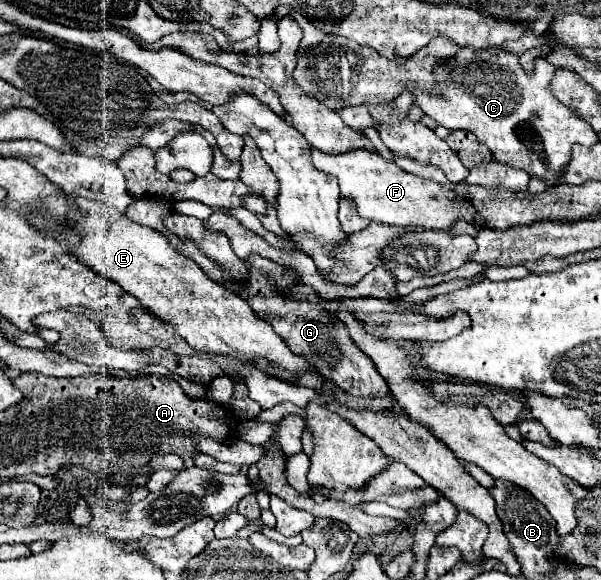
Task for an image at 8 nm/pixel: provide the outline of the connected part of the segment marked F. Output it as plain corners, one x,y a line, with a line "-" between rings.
312,149
312,163
340,181
342,195
350,197
356,203
358,215
368,221
378,221
384,225
400,225
400,227
422,227
426,231
440,229
450,231
456,221
474,223
476,209
470,203
460,201
452,191
442,185
422,179
418,175
406,173
398,165
386,161
380,153
372,153
366,149
356,149
344,155
326,155

